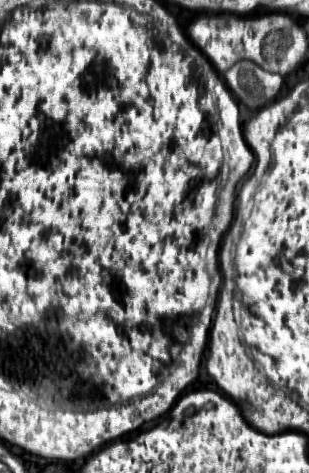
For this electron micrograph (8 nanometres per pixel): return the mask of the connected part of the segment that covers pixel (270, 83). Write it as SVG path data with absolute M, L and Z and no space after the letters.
M238 61L224 71L228 89L250 109L260 109L274 101L282 87L282 77L264 71L254 61Z

